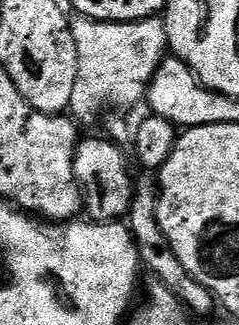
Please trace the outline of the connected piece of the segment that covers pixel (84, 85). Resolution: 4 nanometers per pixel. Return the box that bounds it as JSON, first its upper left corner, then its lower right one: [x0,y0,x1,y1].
[71,16,168,123]

